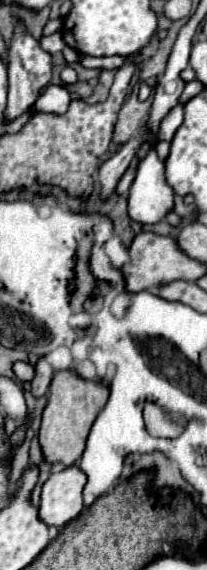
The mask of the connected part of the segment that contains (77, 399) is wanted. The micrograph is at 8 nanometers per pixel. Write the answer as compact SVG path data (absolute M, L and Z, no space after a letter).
M58 371L52 377L50 385L50 399L42 415L42 425L40 425L40 445L50 463L62 461L64 465L74 465L86 445L90 427L94 419L98 417L100 409L108 401L108 387L100 381L86 381L74 371Z

